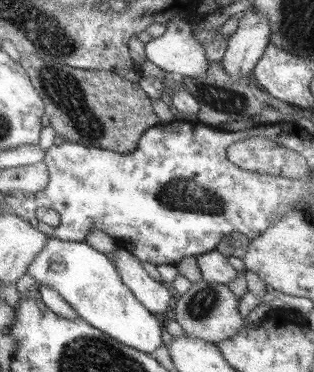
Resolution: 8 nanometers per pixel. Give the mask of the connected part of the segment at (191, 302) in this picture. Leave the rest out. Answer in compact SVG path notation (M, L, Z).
M203 280L191 284L184 295L175 297L173 306L176 316L174 317L188 336L214 343L235 336L244 329L245 318L242 318L238 305L238 297L227 285Z

